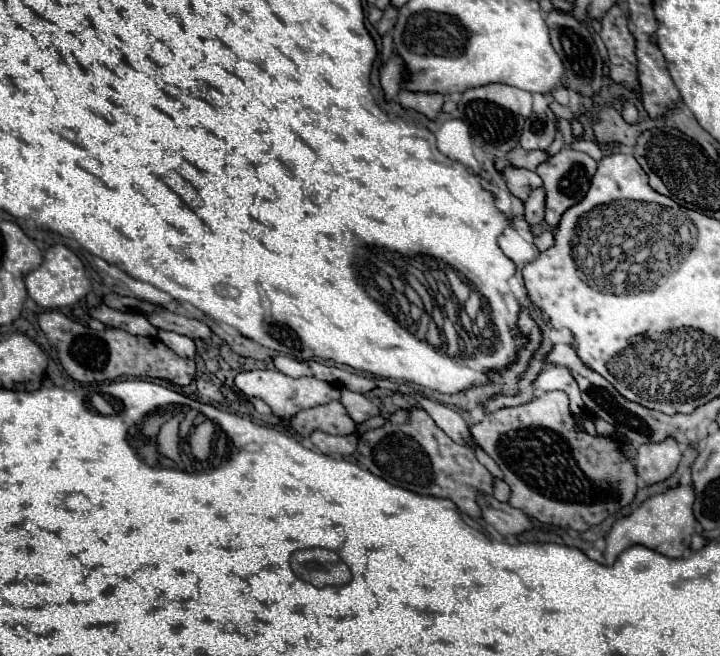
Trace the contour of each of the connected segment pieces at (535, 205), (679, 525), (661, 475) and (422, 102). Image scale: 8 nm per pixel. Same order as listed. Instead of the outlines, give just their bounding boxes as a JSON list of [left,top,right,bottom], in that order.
[[524,189,544,227],[604,487,694,565],[634,439,682,485],[398,91,444,119]]

